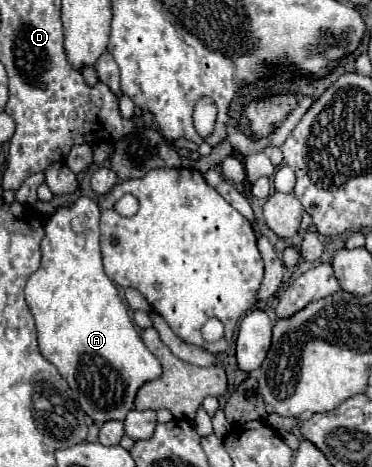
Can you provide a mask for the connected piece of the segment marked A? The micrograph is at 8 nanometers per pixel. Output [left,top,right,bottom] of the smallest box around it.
[26,197,162,423]

